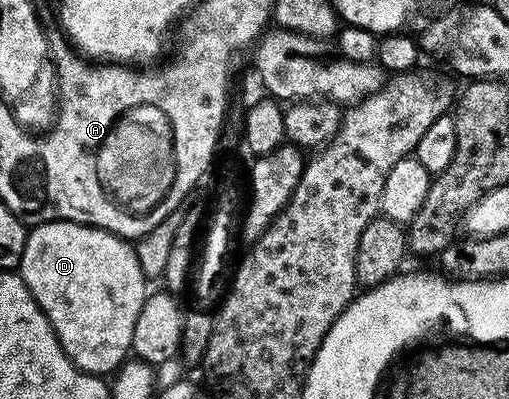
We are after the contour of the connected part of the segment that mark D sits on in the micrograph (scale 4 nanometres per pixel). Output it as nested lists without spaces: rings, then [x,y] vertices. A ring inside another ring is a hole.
[[[42,222],[29,229],[18,273],[46,320],[50,320],[66,356],[77,368],[97,376],[108,376],[120,369],[129,357],[134,324],[146,297],[146,279],[142,268],[138,268],[138,256],[131,241],[97,226],[83,226],[81,222]]]

